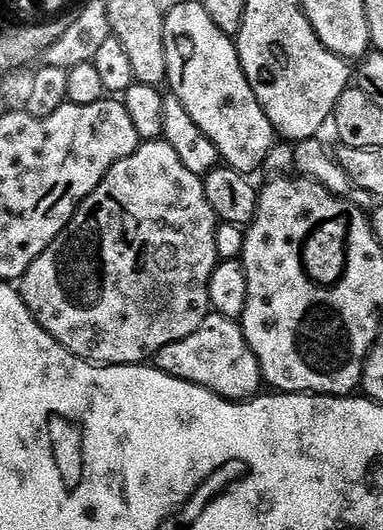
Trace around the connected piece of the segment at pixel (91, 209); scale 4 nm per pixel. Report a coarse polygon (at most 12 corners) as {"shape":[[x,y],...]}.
{"shape":[[145,140],[19,280],[63,348],[135,366],[211,313],[217,213]]}

